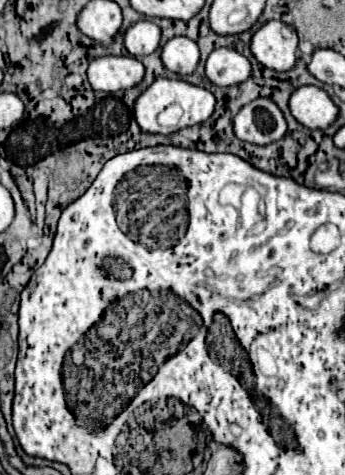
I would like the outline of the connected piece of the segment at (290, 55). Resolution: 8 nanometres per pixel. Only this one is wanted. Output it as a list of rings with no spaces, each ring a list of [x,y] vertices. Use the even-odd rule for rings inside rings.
[[[267,21],[253,33],[249,47],[261,65],[275,71],[287,71],[297,59],[297,33],[287,23],[283,25],[281,21]]]

